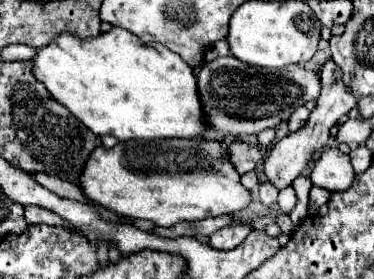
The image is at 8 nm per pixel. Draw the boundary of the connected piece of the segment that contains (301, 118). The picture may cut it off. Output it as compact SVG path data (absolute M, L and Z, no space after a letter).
M302 105L302 107L298 107L292 115L290 115L290 119L288 119L288 129L290 131L294 131L294 129L300 129L300 125L308 119L308 109Z

